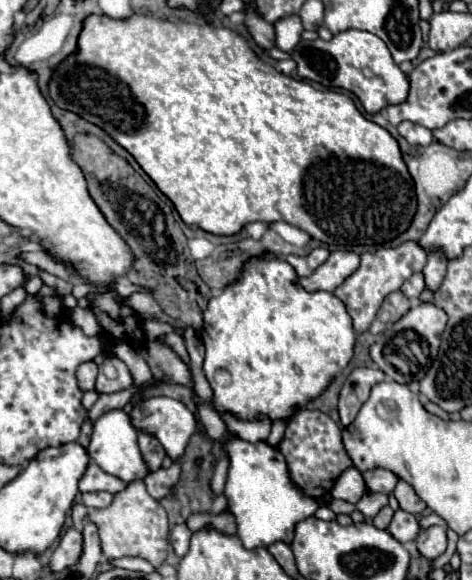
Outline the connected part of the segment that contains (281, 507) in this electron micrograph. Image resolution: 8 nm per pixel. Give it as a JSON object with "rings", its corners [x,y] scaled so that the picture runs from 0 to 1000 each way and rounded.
{"rings":[[[498,755],[472,766],[472,776],[489,793],[485,824],[472,848],[481,855],[485,879],[502,893],[502,924],[511,928],[515,941],[532,948],[549,941],[566,945],[583,934],[617,938],[625,903],[667,886],[676,876],[672,862],[646,855],[642,845],[621,834],[612,824],[608,797],[587,772],[574,772],[561,762],[532,766]]]}

